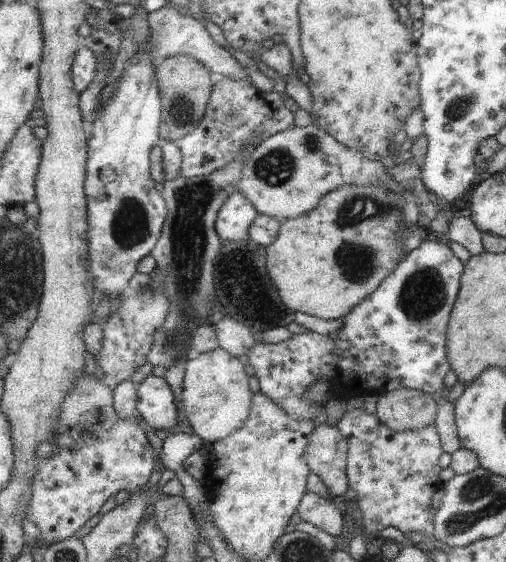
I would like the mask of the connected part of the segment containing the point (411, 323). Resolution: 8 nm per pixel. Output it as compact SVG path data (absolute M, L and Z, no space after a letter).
M436 240L423 242L406 255L400 266L384 280L382 287L344 318L344 325L336 334L326 336L308 330L296 334L288 342L259 342L248 355L255 368L258 390L283 405L290 416L308 420L316 418L322 407L326 410L325 403L315 403L305 397L306 391L318 381L327 381L332 392L351 400L360 394L380 396L400 389L416 389L435 395L442 392L451 369L448 336L466 271L467 264L456 256L450 245Z

